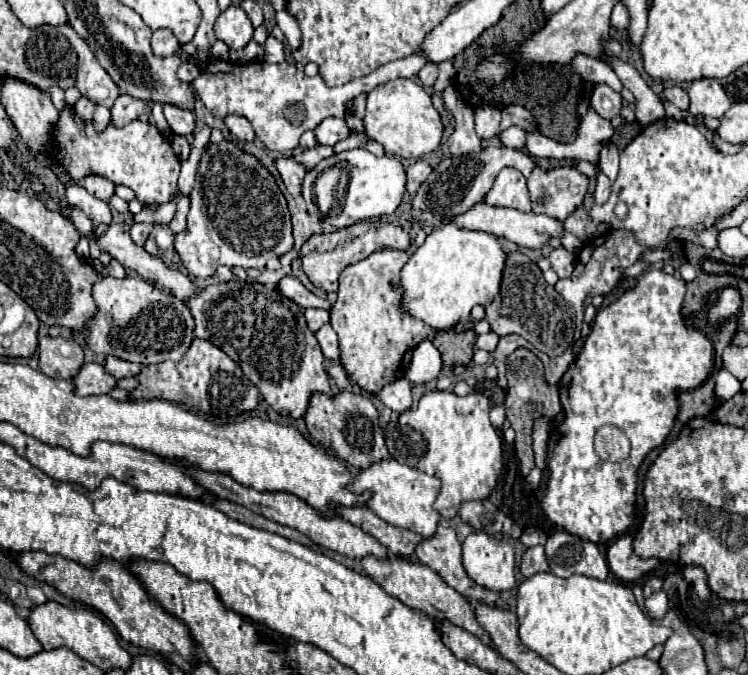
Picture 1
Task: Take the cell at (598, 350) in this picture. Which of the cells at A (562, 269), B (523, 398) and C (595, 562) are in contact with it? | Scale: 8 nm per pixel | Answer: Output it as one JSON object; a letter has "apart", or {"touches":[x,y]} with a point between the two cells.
{"A":"apart","B":{"touches":[559,399]},"C":{"touches":[579,536]}}

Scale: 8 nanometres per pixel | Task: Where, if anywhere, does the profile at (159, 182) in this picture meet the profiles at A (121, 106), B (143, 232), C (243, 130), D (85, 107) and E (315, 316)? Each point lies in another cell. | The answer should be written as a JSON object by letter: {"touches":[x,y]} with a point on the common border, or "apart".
{"A":{"touches":[125,124]},"B":"apart","C":"apart","D":{"touches":[79,118]},"E":"apart"}

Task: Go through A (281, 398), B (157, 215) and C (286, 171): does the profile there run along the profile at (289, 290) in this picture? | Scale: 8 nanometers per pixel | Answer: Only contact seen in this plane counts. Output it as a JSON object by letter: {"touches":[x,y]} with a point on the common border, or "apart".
{"A":{"touches":[289,298]},"B":"apart","C":"apart"}

